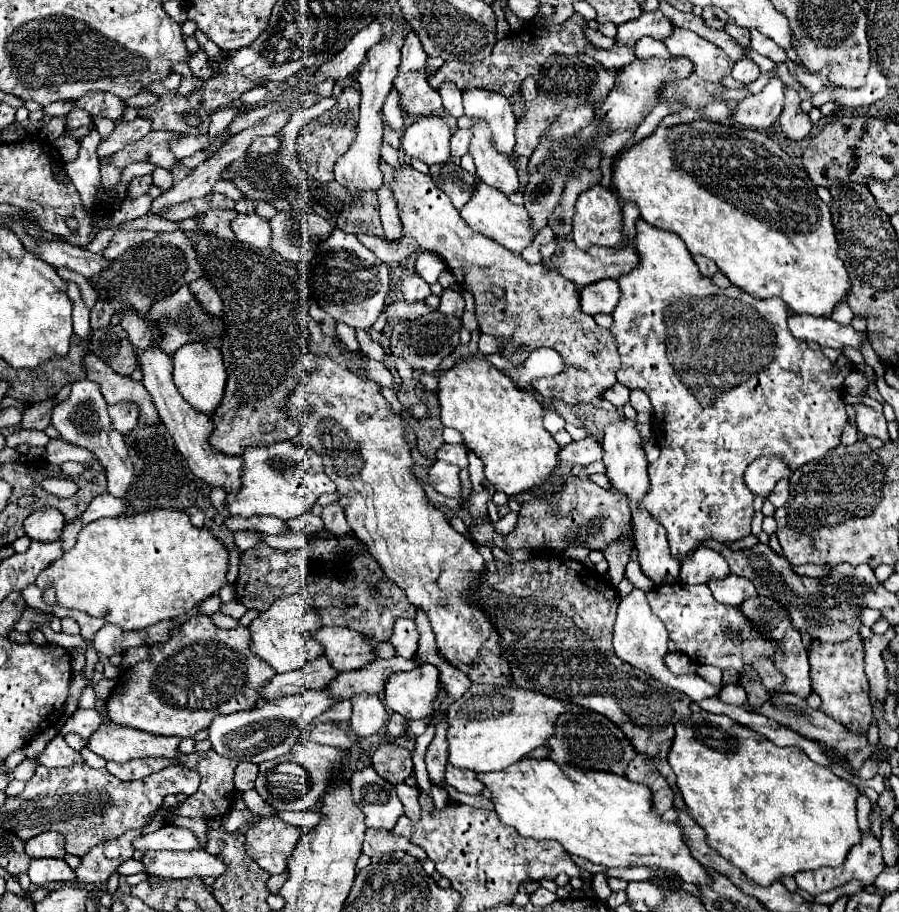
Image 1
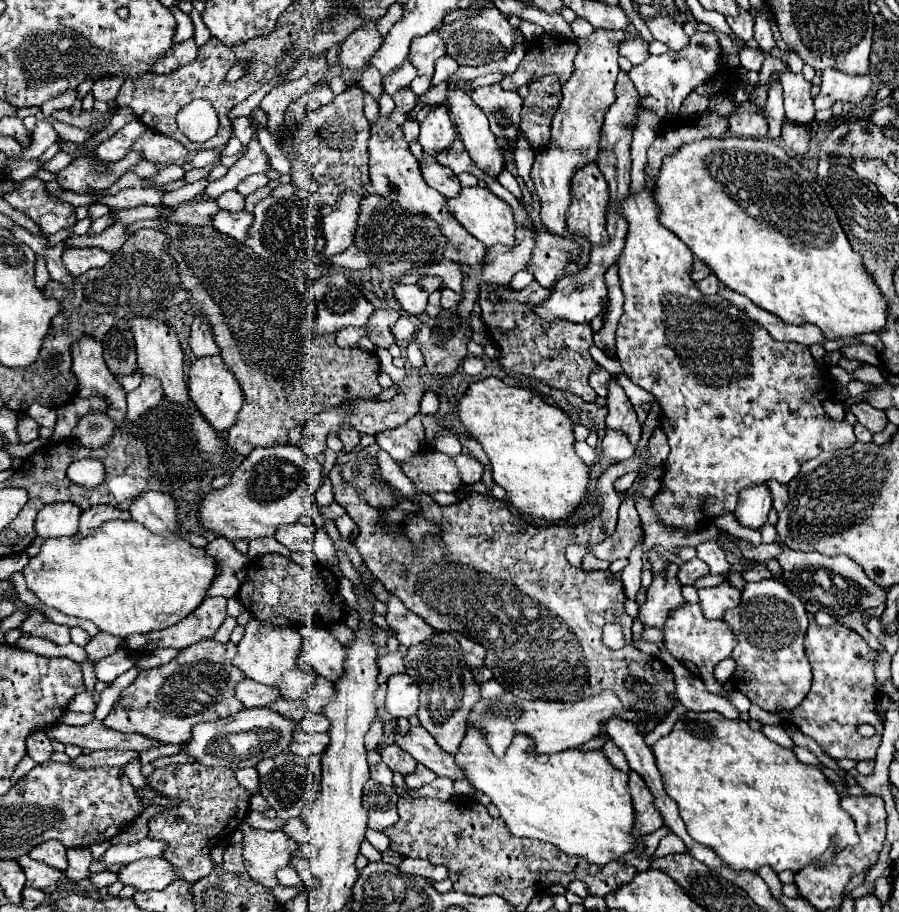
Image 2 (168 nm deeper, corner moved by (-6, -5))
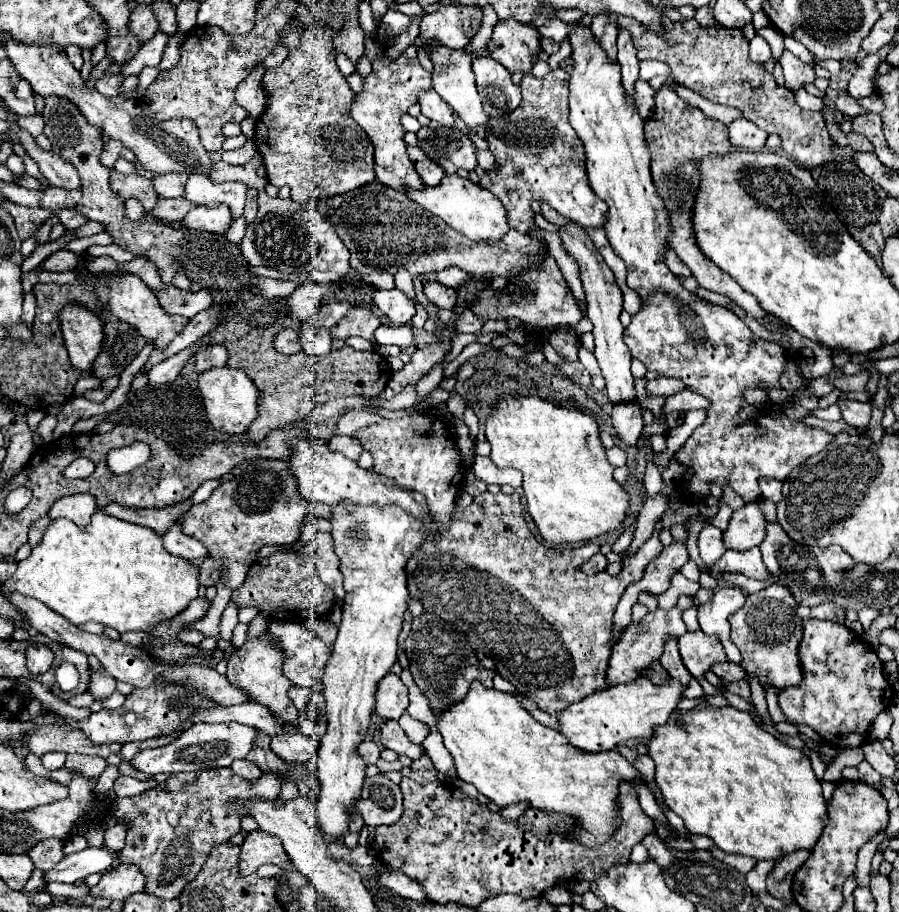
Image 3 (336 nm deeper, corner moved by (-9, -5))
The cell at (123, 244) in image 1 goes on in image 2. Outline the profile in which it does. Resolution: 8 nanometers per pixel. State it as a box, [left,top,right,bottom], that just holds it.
[63,248,111,276]

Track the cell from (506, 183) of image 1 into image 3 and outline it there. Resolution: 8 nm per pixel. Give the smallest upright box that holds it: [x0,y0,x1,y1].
[432,46,488,132]

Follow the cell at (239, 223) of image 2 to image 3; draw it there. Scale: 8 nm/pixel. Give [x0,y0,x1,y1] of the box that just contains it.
[182,202,232,234]

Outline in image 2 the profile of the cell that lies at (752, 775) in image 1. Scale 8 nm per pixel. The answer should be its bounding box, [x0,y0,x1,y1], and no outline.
[653,712,857,872]

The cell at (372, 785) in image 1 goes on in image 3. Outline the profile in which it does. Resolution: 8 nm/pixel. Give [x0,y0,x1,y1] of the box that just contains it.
[356,774,402,826]

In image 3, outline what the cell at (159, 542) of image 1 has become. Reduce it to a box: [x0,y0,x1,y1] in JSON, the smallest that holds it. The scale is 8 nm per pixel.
[4,512,200,634]

